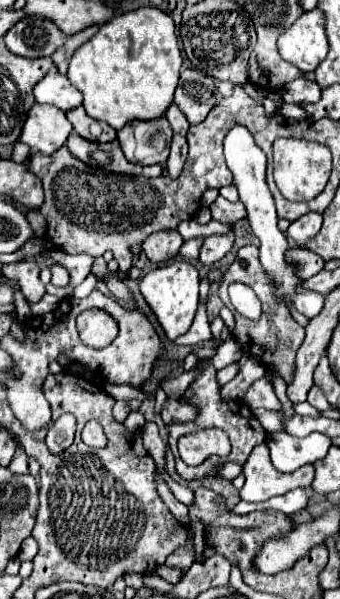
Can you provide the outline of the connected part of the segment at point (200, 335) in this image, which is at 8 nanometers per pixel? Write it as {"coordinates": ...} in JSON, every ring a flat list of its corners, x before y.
{"coordinates":[[208,277,201,278,199,286,199,301,195,319,186,334,178,337,174,343,177,345,196,345,200,342,212,339,210,323,206,313,206,303,210,289]]}

